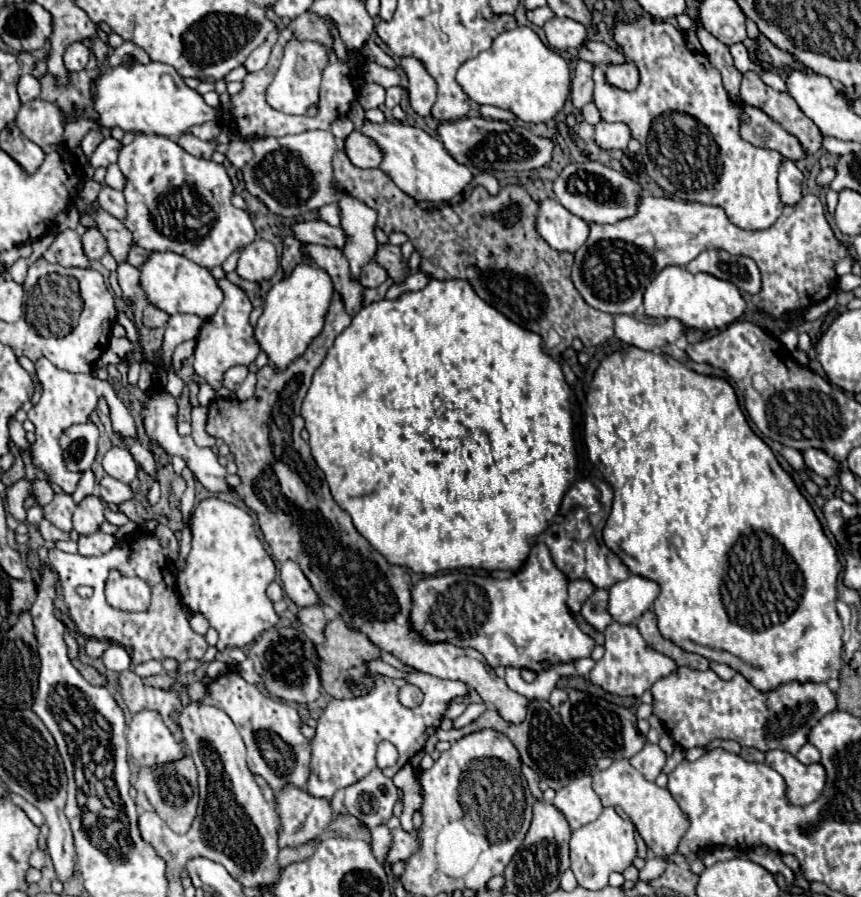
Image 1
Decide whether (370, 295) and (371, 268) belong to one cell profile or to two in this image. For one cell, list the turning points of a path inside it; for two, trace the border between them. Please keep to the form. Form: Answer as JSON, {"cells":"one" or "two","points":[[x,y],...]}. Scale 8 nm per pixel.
{"cells":"two","points":[[364,289],[373,289],[379,287],[382,283],[386,281],[388,276]]}

